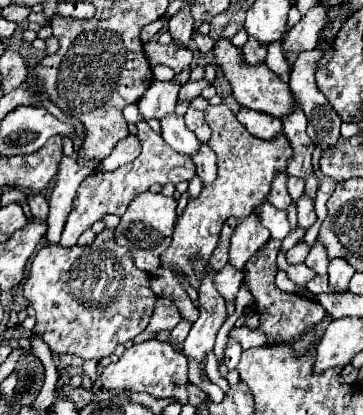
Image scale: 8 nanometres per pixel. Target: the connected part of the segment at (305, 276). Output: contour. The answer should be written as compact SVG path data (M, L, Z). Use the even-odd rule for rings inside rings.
M282 252L278 254L278 268L284 270L284 272L288 274L288 278L290 278L298 288L304 290L304 296L314 296L312 292L306 290L306 284L316 276L316 272L314 272L312 268L308 268L306 264L294 264L294 266L286 264L286 258L284 258Z

